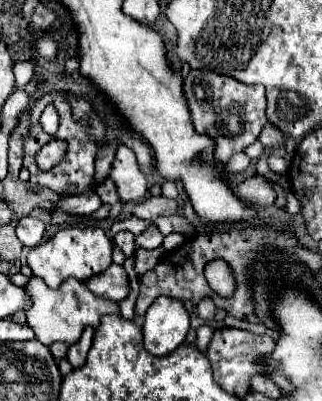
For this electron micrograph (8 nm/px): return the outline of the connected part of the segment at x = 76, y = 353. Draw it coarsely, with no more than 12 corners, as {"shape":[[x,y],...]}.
{"shape":[[86,327],[66,359],[72,367],[84,365],[94,329]]}

